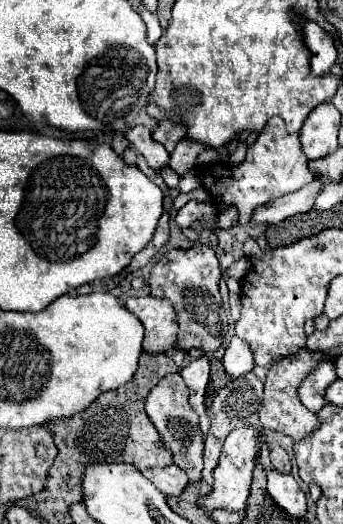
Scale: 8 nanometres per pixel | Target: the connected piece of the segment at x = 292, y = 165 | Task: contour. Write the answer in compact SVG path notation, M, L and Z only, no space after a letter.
M272 117L266 127L262 129L262 133L258 135L256 143L248 149L246 159L230 169L230 179L222 179L222 165L212 165L210 169L204 167L202 173L202 185L204 189L210 191L212 201L218 203L218 209L228 207L230 203L234 203L238 207L240 213L240 225L246 225L252 217L252 211L258 205L264 205L272 199L284 197L288 193L294 193L298 189L302 189L304 185L314 181L314 173L308 167L310 159L304 155L304 151L300 149L300 139L298 133L288 133L286 125L280 117Z

